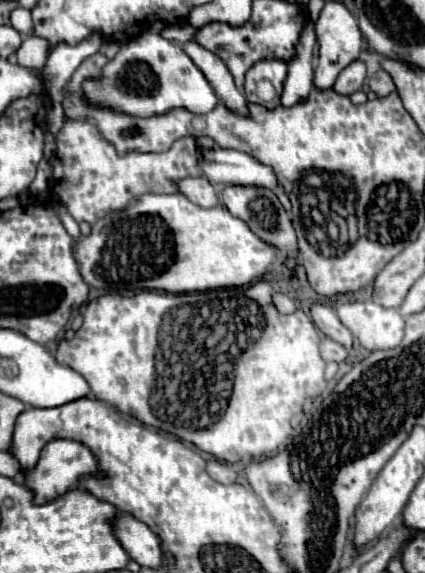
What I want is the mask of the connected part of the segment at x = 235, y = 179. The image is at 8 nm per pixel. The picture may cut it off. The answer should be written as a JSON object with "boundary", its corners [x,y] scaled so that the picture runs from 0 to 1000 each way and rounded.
{"boundary":[[[480,264],[471,277],[471,295],[499,323],[598,323],[626,330],[654,326],[654,312],[635,291],[565,264]]]}

